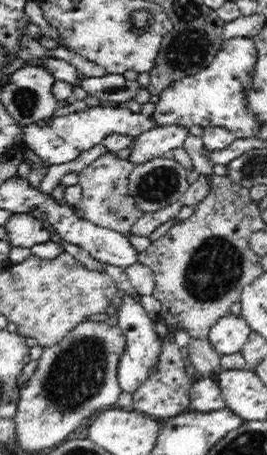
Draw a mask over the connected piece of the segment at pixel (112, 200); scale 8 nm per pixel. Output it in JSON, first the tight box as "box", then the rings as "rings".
{"box":[78,152,145,235],"rings":[[[107,152],[80,171],[78,175],[82,197],[78,206],[84,211],[81,218],[124,235],[130,233],[134,223],[145,214],[128,187],[129,173],[133,169],[134,163],[129,159],[122,159],[114,152]]]}

